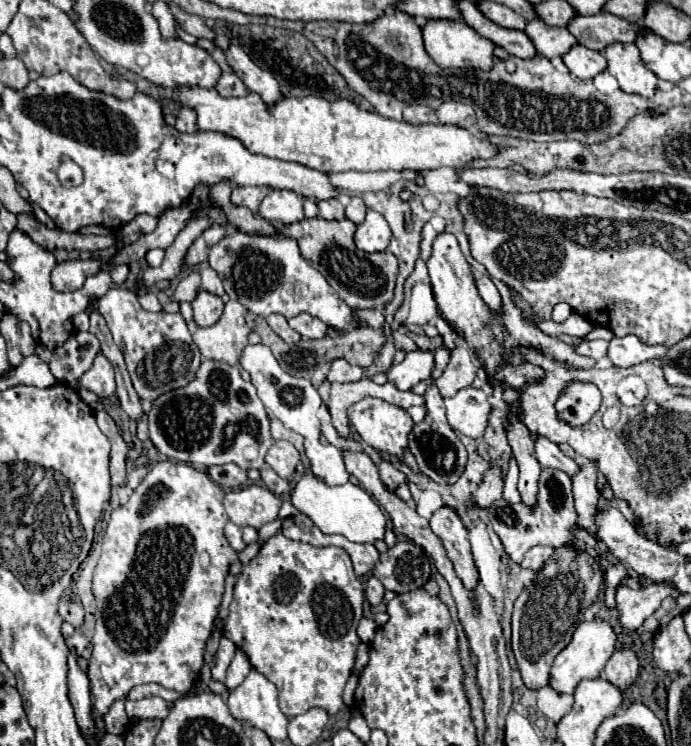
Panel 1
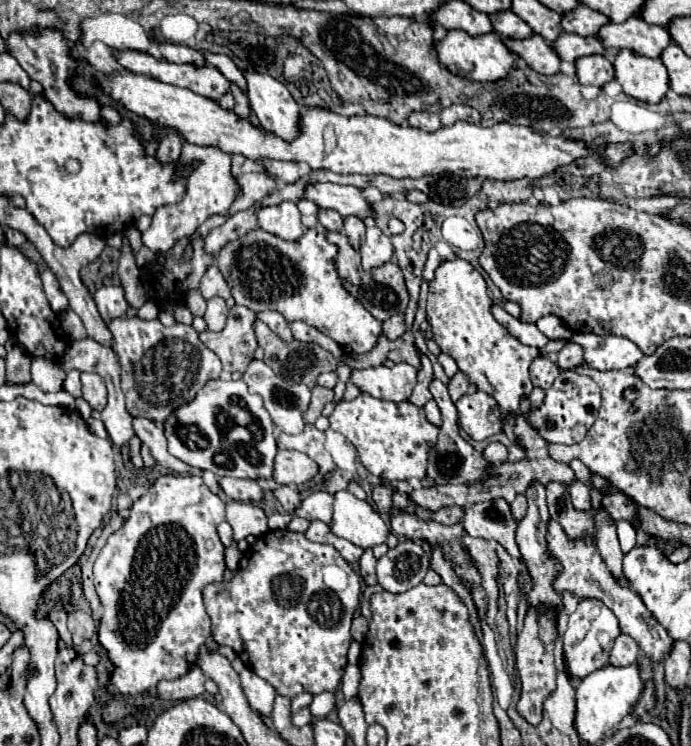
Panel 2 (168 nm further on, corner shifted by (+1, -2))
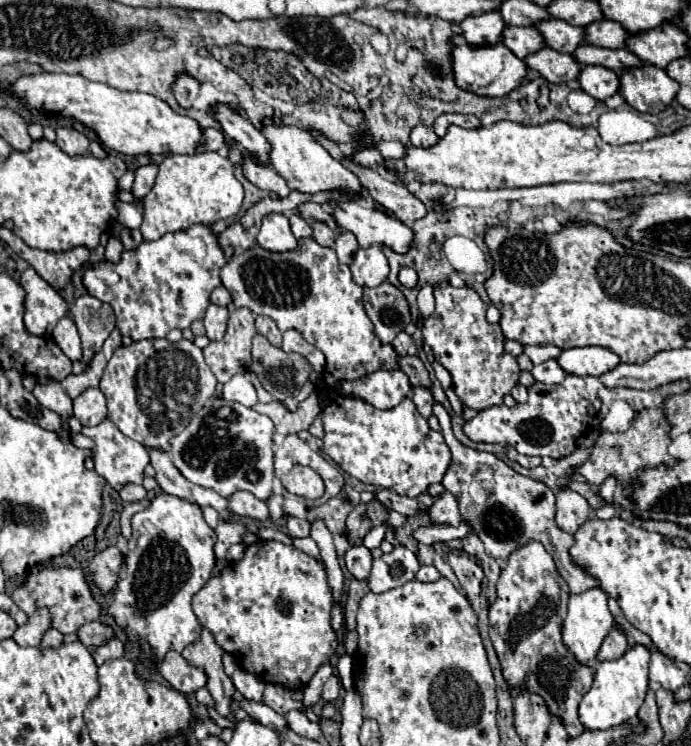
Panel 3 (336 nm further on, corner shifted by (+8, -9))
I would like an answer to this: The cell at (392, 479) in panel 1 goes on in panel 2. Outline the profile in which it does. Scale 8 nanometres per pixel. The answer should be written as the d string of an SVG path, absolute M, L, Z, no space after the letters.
M375 486L373 488L373 502L375 502L375 508L377 512L391 512L391 490L387 486Z

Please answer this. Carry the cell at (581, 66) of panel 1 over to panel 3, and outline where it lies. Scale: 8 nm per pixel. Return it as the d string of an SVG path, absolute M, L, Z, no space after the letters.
M586 65L580 71L578 77L582 91L586 91L590 97L604 101L606 97L612 97L618 93L618 73L614 73L612 69L606 67L598 67L598 65Z

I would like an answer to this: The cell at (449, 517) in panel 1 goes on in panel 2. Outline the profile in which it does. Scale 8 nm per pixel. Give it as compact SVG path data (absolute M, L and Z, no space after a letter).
M443 506L437 512L433 512L433 520L439 524L457 524L463 518L461 506Z

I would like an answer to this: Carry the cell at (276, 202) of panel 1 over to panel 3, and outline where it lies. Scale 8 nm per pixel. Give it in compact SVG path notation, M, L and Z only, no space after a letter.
M270 213L262 219L262 227L258 233L258 245L268 251L292 251L296 249L298 241L290 231L288 217L282 213Z

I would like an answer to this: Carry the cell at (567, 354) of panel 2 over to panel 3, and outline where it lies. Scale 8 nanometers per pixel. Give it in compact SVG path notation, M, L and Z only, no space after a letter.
M550 359L550 361L542 363L542 365L536 365L532 369L532 375L534 375L536 381L548 383L548 385L556 385L556 383L564 381L564 377L566 377L564 369L560 369L560 365L558 365L556 359Z

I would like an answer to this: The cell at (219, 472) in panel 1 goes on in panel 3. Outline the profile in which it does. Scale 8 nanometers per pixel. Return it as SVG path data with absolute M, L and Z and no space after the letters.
M244 491L234 493L232 497L228 497L228 507L238 517L252 517L258 521L268 519L268 505L252 497L252 493L244 493Z

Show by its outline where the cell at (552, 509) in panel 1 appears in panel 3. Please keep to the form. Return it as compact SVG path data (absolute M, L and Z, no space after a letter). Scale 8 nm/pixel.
M462 521L458 527L452 527L452 525L418 527L414 531L414 537L424 545L434 545L434 543L444 543L452 539L464 539L470 533L472 533L472 525L468 525L468 521Z

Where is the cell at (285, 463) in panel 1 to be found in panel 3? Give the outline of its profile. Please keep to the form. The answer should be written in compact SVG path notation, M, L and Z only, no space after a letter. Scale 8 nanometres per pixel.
M294 465L280 481L288 493L300 495L304 499L318 499L324 493L322 477L304 465Z

